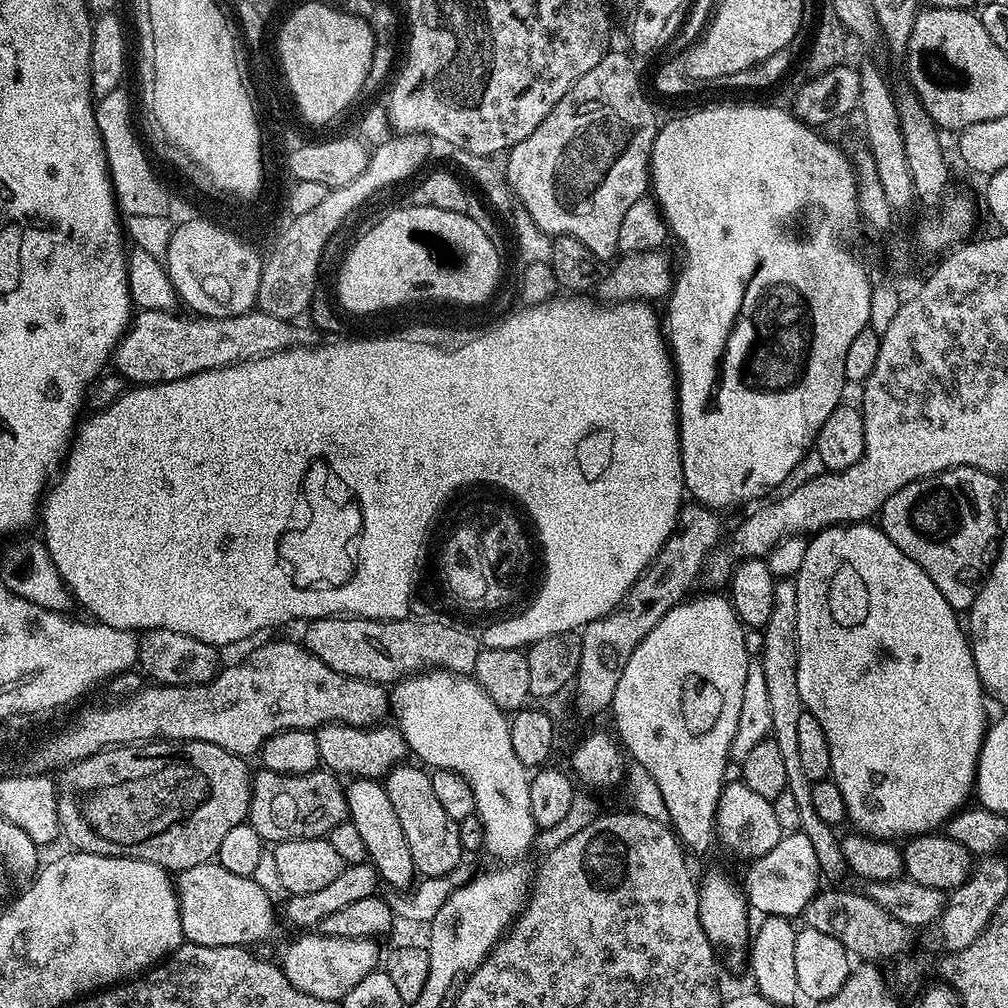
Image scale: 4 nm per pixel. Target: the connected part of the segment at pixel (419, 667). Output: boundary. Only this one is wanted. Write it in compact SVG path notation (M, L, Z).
M327 616L321 620L313 620L302 637L302 643L308 651L314 653L330 670L338 670L338 674L353 676L359 680L369 680L375 684L385 686L395 685L397 682L419 674L425 670L443 670L453 672L459 676L472 676L474 662L478 662L478 654L482 647L474 634L459 623L431 624L420 618L405 618L402 620L362 620L359 618L345 618L343 616Z

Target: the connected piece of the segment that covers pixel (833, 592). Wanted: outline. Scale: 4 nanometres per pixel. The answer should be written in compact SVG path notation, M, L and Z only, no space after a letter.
M861 522L859 524L838 524L834 528L823 528L820 532L815 533L808 540L808 549L805 551L805 558L802 561L801 568L796 572L794 577L797 586L798 596L798 622L797 622L797 678L798 689L801 695L801 702L810 714L814 714L814 718L818 718L818 722L822 726L822 730L826 734L826 742L830 746L830 766L832 767L830 779L836 783L838 790L842 790L842 802L846 802L846 810L848 811L848 820L856 823L855 827L859 831L877 838L897 838L896 836L904 836L903 838L911 838L913 836L922 836L931 833L939 826L947 825L948 821L961 811L969 803L970 797L974 792L976 782L976 763L980 757L980 751L984 745L984 733L990 724L990 716L984 713L984 700L986 701L986 693L980 684L978 678L978 670L974 666L974 658L972 657L972 646L969 637L966 635L965 625L962 623L961 617L950 606L950 602L946 602L946 598L942 598L942 594L938 591L938 586L934 586L934 582L930 582L930 574L926 574L926 570L922 570L922 566L918 566L918 562L914 562L914 558L910 558L906 554L902 554L902 550L898 550L898 546L894 546L894 542L890 542L890 538L884 533L883 528L872 522Z

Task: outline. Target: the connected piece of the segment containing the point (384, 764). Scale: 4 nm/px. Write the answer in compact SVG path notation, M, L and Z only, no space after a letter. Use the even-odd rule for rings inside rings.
M326 724L315 729L321 765L327 771L344 778L380 780L387 776L396 765L405 763L410 753L406 738L400 733L399 727L384 727L355 728L349 724Z

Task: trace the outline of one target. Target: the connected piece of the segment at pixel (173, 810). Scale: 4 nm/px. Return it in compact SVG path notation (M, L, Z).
M159 738L143 744L122 744L114 748L106 748L104 751L85 760L74 760L59 773L56 780L58 818L60 819L60 831L63 839L65 841L68 839L72 843L71 847L78 852L98 854L99 856L121 856L122 858L134 858L142 862L154 862L154 866L165 868L170 874L185 872L190 870L190 866L207 864L213 859L214 854L219 853L222 838L226 838L226 833L234 830L234 826L247 821L248 807L252 797L253 778L253 773L248 772L248 763L249 761L245 757L236 756L233 752L227 752L222 746L214 746L210 742L162 740Z

